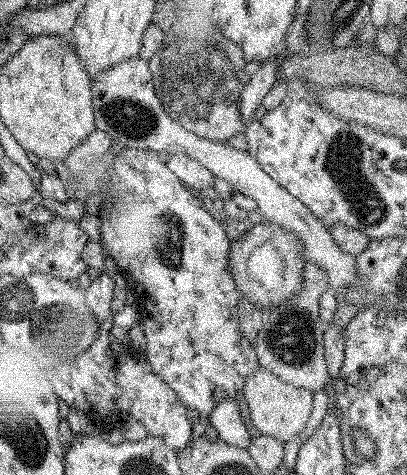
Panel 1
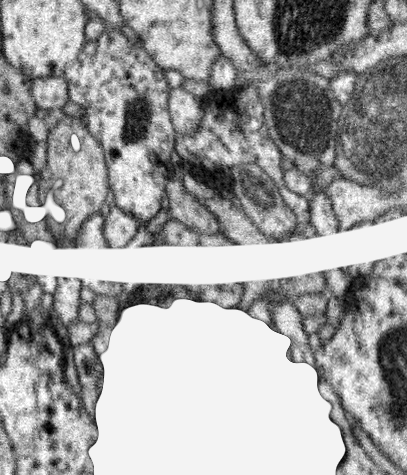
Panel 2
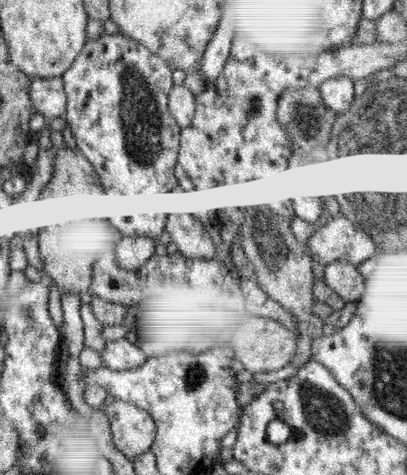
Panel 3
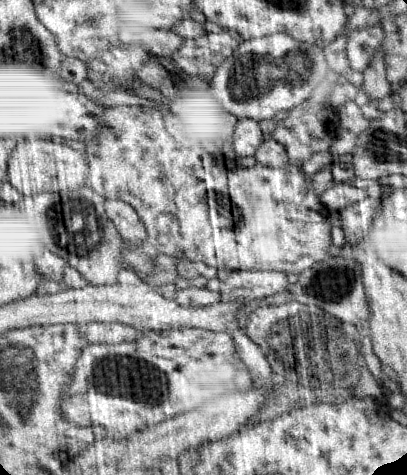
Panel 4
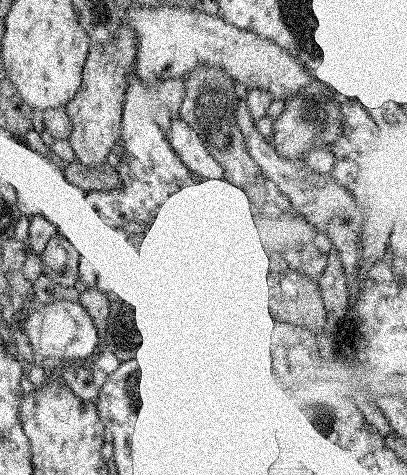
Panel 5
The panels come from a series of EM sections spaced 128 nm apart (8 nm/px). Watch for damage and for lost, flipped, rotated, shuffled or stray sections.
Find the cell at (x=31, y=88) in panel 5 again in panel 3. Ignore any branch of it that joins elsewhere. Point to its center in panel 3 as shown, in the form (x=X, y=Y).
(x=45, y=23)

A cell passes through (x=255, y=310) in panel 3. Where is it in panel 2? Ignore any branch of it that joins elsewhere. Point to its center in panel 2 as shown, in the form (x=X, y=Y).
(x=287, y=320)

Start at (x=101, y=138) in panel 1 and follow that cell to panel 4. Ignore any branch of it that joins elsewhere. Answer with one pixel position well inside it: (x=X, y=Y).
(x=356, y=220)

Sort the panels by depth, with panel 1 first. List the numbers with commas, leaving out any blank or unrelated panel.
1, 4, 5, 2, 3

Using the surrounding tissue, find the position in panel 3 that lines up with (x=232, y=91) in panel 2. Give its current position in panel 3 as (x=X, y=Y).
(x=231, y=90)

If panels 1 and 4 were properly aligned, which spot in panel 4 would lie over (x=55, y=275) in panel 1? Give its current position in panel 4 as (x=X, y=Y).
(x=290, y=111)

